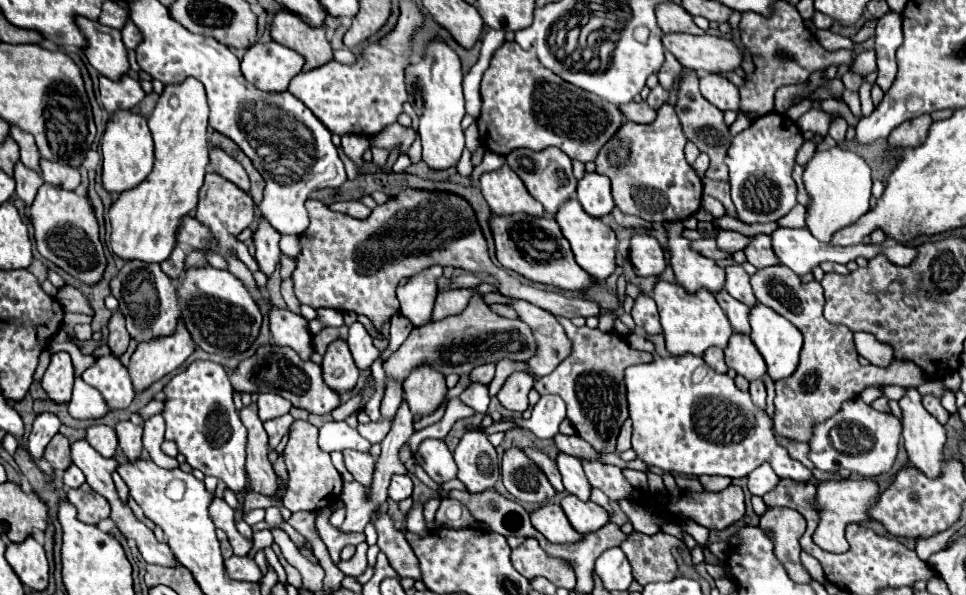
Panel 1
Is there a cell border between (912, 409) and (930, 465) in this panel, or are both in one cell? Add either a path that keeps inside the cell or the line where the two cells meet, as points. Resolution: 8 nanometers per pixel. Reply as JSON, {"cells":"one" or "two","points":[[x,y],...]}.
{"cells":"one","points":[[927,433]]}

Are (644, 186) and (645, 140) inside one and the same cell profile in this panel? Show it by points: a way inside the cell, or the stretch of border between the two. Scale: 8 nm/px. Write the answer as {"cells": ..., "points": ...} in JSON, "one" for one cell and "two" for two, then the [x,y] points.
{"cells":"one","points":[[641,163]]}

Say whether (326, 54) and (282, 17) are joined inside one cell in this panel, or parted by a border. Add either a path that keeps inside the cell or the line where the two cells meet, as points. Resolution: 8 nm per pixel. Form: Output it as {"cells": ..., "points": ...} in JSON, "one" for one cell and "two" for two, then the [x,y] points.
{"cells":"one","points":[[301,38]]}

